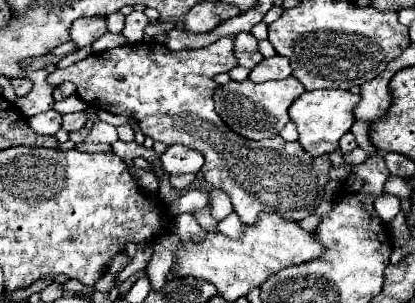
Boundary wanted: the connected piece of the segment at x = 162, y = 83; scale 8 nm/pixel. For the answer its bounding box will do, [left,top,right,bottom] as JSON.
[47,38,329,224]

